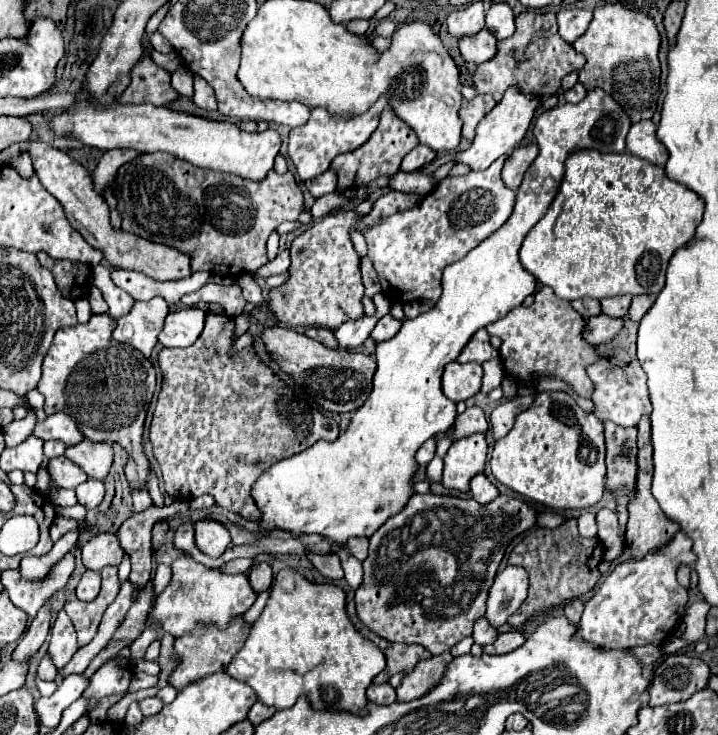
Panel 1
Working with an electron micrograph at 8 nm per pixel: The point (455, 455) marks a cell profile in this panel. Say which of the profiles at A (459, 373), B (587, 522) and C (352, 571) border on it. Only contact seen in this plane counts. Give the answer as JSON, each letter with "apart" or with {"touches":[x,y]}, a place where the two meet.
{"A":"apart","B":"apart","C":"apart"}

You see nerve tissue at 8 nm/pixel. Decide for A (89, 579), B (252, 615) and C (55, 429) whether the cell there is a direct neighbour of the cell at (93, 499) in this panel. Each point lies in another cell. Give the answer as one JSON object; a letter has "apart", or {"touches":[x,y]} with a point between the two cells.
{"A":"apart","B":"apart","C":"apart"}

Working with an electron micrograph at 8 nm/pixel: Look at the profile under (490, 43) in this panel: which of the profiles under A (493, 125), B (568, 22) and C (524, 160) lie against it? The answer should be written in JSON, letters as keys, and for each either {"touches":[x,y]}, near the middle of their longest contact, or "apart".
{"A":"apart","B":"apart","C":"apart"}

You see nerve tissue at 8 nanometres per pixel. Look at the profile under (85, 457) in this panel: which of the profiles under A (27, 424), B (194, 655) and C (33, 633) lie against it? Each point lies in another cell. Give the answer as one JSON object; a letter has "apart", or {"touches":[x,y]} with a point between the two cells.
{"A":"apart","B":"apart","C":"apart"}

